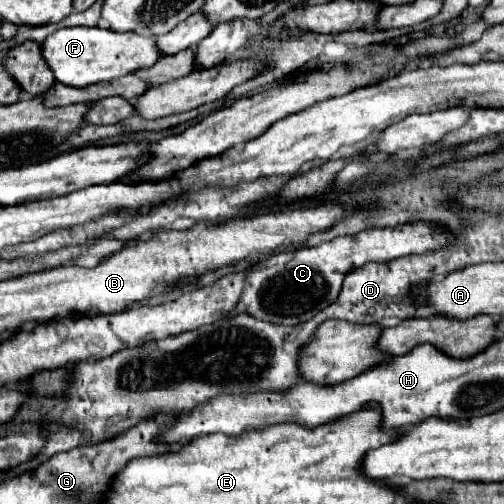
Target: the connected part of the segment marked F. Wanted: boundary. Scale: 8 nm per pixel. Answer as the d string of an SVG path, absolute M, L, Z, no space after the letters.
M60 28L46 42L42 42L42 58L46 64L50 64L50 70L56 78L56 82L62 82L66 86L82 88L98 82L108 82L114 78L120 78L124 74L136 72L140 68L152 66L158 60L158 52L154 48L156 38L144 38L134 32L112 32L108 28Z

